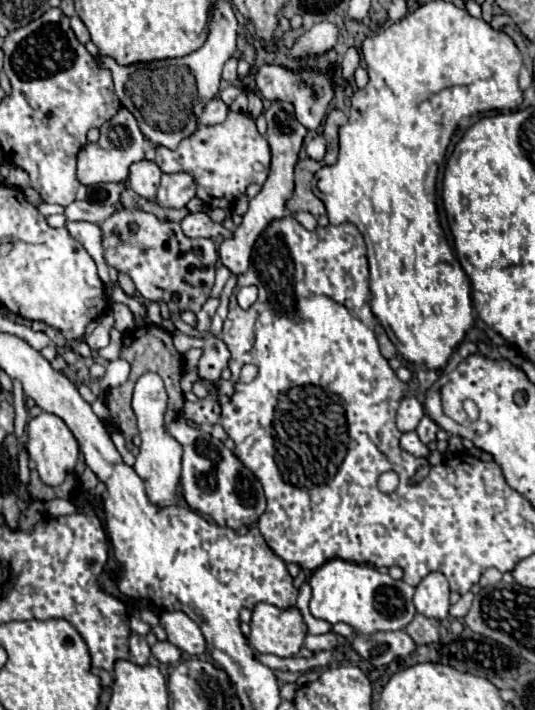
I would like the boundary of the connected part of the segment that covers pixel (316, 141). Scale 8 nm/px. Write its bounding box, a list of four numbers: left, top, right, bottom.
[306,136,326,162]

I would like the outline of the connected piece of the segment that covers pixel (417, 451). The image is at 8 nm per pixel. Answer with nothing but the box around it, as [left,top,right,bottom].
[400,432,430,458]

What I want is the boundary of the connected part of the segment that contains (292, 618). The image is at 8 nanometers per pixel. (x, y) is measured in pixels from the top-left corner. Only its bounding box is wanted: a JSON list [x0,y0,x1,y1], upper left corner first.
[248,602,306,658]

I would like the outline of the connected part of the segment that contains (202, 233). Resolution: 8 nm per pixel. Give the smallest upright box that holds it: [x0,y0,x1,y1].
[180,212,224,238]

